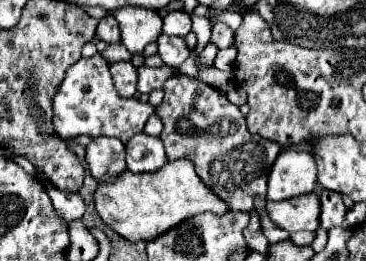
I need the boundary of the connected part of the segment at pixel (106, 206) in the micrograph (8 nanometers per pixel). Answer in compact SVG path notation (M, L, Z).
M191 160L167 162L159 172L153 174L125 172L113 184L99 184L95 192L95 208L103 222L129 242L155 240L163 232L169 232L199 212L213 212L217 216L229 212L227 202L215 196L201 182Z

